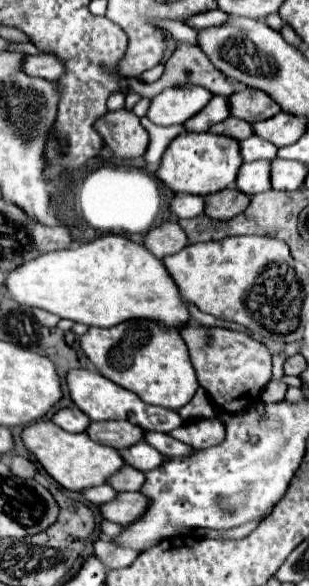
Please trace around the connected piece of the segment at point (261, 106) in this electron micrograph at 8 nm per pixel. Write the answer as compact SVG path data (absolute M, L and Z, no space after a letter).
M245 87L239 93L233 93L227 101L229 101L231 117L245 119L249 123L265 121L281 111L281 107L269 95L265 95L259 89L249 89L249 87Z

